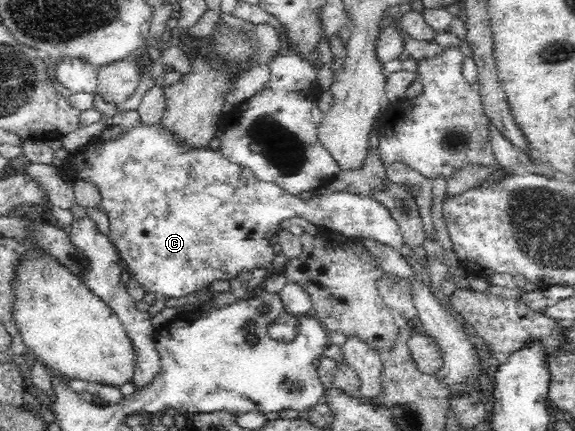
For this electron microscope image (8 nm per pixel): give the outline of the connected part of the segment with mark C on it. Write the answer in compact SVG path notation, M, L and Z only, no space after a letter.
M138 110L117 112L108 124L123 126L125 135L107 143L100 143L97 139L89 142L69 153L61 163L61 169L69 179L77 176L97 182L109 218L109 236L126 265L125 269L146 293L153 293L159 300L195 293L216 280L231 281L243 271L269 268L274 255L266 243L279 224L291 217L304 217L313 225L331 228L346 236L373 237L395 249L403 247L398 223L390 216L389 210L369 196L335 192L303 199L276 183L261 181L249 168L233 163L220 150L205 147L186 151L160 123L140 125L138 121Z

